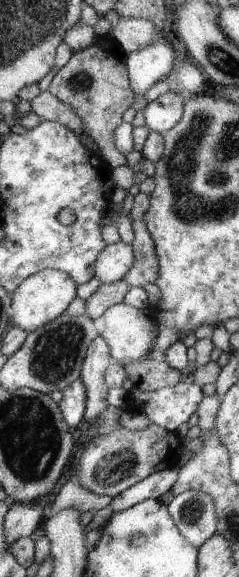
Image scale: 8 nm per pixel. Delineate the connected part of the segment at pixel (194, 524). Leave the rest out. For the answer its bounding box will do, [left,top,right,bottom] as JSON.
[167,491,217,549]

